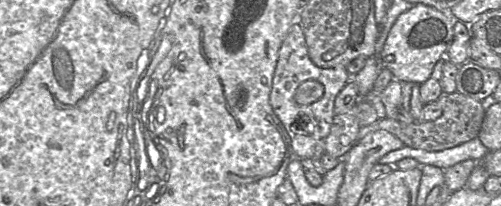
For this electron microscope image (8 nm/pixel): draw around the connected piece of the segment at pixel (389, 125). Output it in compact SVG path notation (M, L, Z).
M456 91L451 94L443 93L443 98L443 113L438 119L430 122L414 121L412 124L403 124L397 119L378 118L376 122L360 128L357 141L362 140L370 133L387 131L400 139L405 146L425 151L442 151L478 137L485 114L481 101L477 101Z

